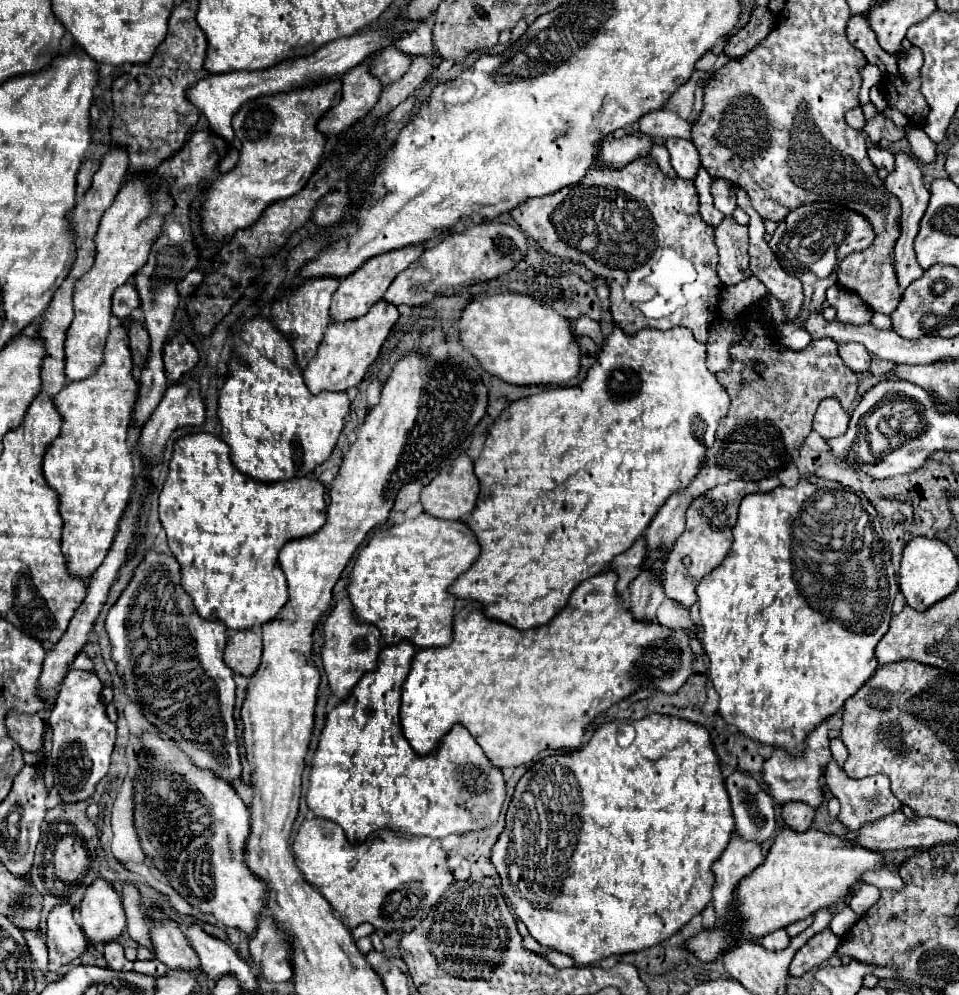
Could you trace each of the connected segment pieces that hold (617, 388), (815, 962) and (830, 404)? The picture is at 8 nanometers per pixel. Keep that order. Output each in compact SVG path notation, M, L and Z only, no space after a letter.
M613 324L613 330L605 334L605 342L597 354L597 362L587 370L587 376L581 384L557 388L557 394L547 394L545 390L541 394L521 398L513 402L495 420L493 428L487 434L485 448L481 456L475 460L475 472L477 478L481 480L481 496L477 500L473 514L465 520L469 528L477 534L477 540L481 544L481 556L465 574L461 574L461 578L453 584L451 592L459 598L473 598L483 602L485 612L489 616L505 624L513 624L515 628L521 630L549 624L549 620L557 612L561 612L561 608L565 608L571 592L583 580L601 572L603 568L609 566L609 562L613 562L615 556L629 550L635 544L635 540L643 534L643 530L649 526L649 522L655 518L659 508L669 500L669 496L685 490L695 480L695 476L703 468L707 446L713 444L719 422L729 412L729 406L731 406L731 398L727 390L719 384L717 374L707 368L707 346L697 342L689 328L669 328L665 332L645 328L631 336L625 334L617 324Z
M825 928L823 932L815 934L793 958L793 964L789 968L791 976L801 976L807 970L819 966L825 962L841 944L841 938L831 932L831 928Z
M835 398L821 400L815 418L813 418L813 430L819 432L823 438L835 438L845 434L849 424L849 414L841 408L841 404Z

